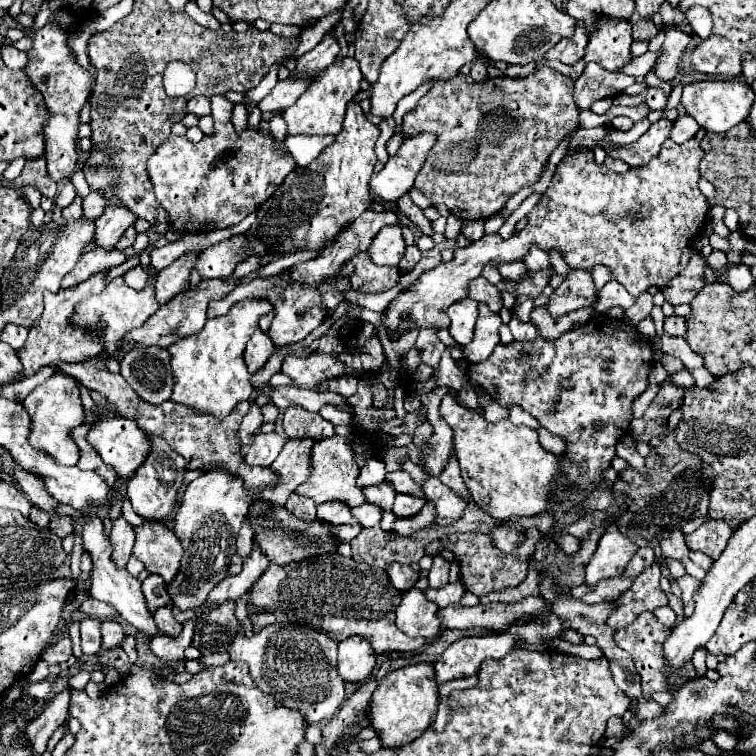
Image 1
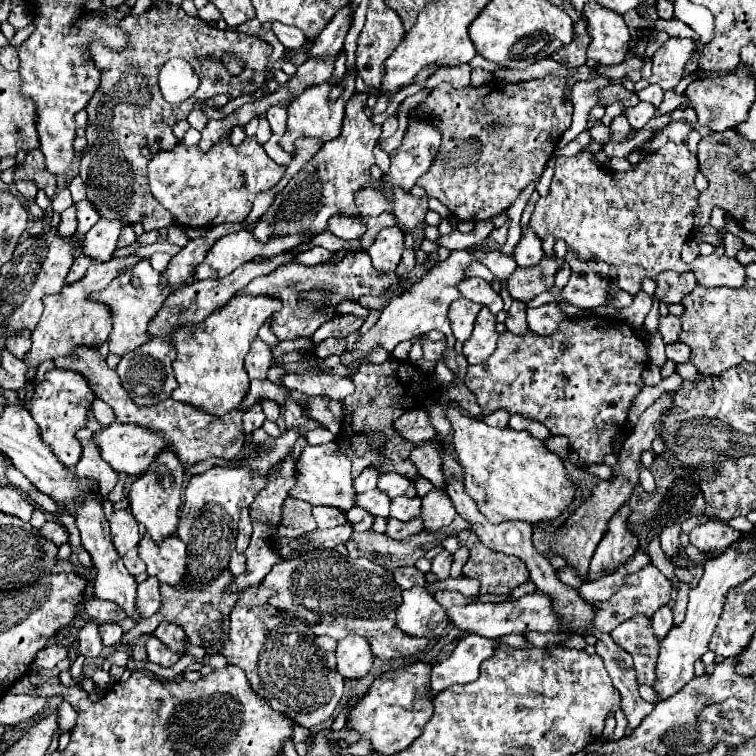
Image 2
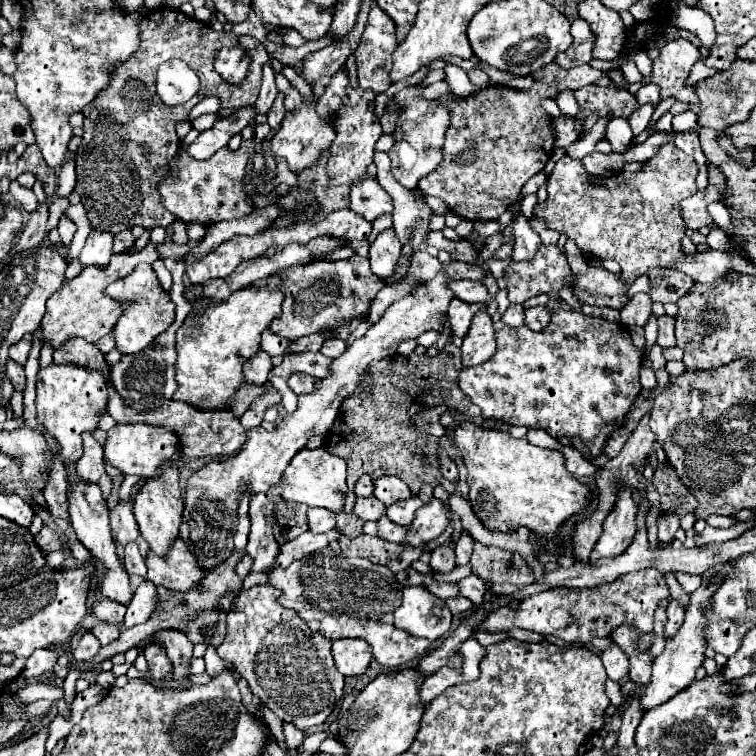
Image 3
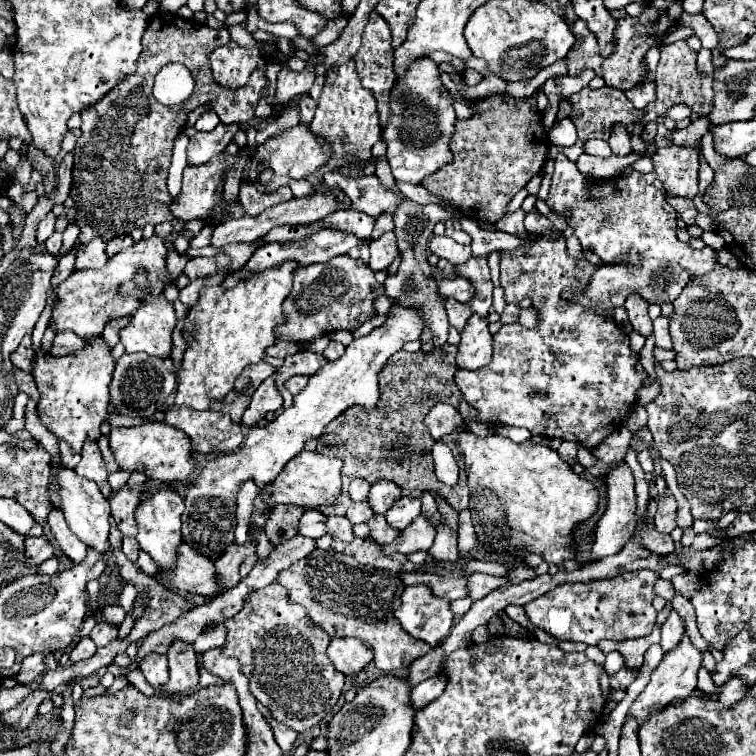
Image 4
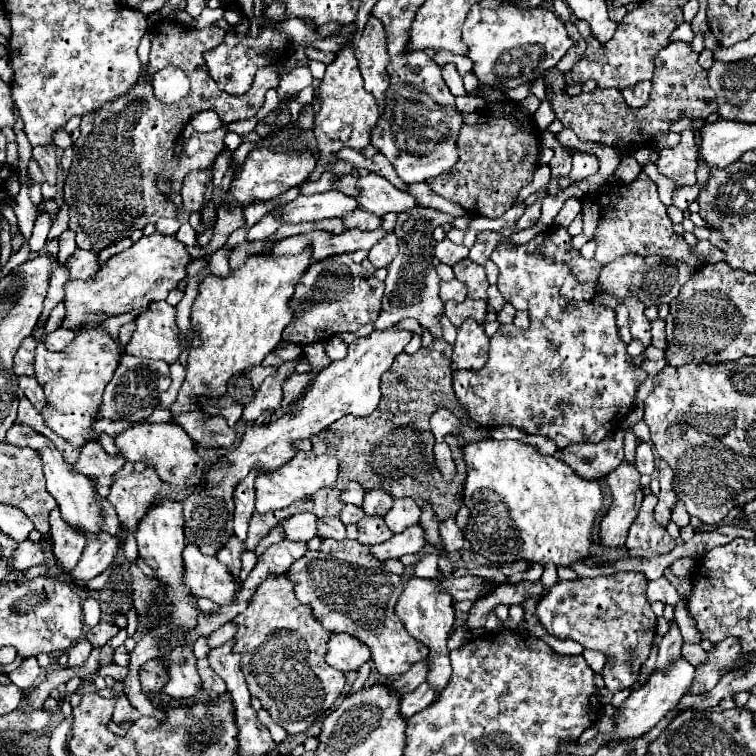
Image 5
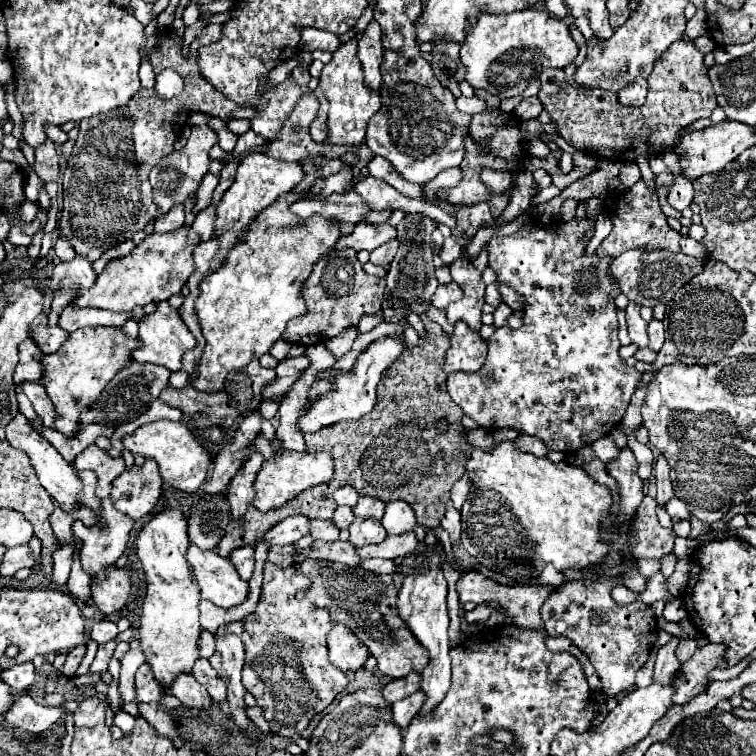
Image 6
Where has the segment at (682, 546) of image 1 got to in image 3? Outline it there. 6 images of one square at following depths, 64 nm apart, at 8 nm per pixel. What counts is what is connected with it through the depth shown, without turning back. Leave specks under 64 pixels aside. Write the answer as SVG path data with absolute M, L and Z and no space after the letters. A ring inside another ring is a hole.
M668 512L668 516L658 516L658 538L662 542L674 542L674 534L680 528L676 514Z

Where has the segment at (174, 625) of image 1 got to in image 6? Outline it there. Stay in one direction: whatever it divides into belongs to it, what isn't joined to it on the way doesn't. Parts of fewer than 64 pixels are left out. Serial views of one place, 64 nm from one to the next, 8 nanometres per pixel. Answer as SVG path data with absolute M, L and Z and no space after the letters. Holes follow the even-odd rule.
M178 676L170 692L184 706L194 708L194 710L208 710L212 706L212 700L210 700L206 688L202 684L198 684L194 676Z

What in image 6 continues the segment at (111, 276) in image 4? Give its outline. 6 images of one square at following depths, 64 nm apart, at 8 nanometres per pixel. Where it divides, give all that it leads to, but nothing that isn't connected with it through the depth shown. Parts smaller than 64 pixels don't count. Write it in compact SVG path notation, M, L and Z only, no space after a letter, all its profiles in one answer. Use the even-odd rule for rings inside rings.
M188 224L168 234L150 234L128 256L110 260L104 272L96 278L94 286L80 290L80 296L74 300L74 304L80 308L106 308L114 312L130 312L136 304L146 306L148 302L168 300L170 296L180 294L188 276L194 272L196 264L192 252L198 244L200 236Z

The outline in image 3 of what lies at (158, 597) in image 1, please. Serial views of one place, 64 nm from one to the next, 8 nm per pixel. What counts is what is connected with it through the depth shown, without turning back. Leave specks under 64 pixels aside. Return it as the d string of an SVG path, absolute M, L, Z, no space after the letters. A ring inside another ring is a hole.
M144 580L138 586L134 598L128 604L126 620L124 620L124 626L122 626L121 631L132 628L134 624L144 622L144 618L154 612L154 604L156 604L156 586L150 580Z

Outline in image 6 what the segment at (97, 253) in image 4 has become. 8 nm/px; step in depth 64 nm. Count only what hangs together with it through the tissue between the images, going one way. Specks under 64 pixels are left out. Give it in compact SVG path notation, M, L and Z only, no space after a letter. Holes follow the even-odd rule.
M76 256L72 262L60 262L54 266L52 276L44 280L42 288L56 292L62 288L88 288L96 280L96 274L92 270L92 264L84 256Z

